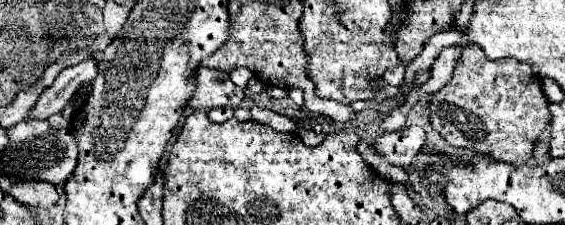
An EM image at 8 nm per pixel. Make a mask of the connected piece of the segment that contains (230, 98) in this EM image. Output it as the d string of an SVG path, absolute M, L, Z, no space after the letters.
M198 67L192 73L192 79L194 79L196 89L194 89L192 97L188 99L188 107L192 107L192 109L216 109L216 107L240 107L242 105L246 89L234 85L230 81L230 73L216 71L216 69L206 69L206 67Z

